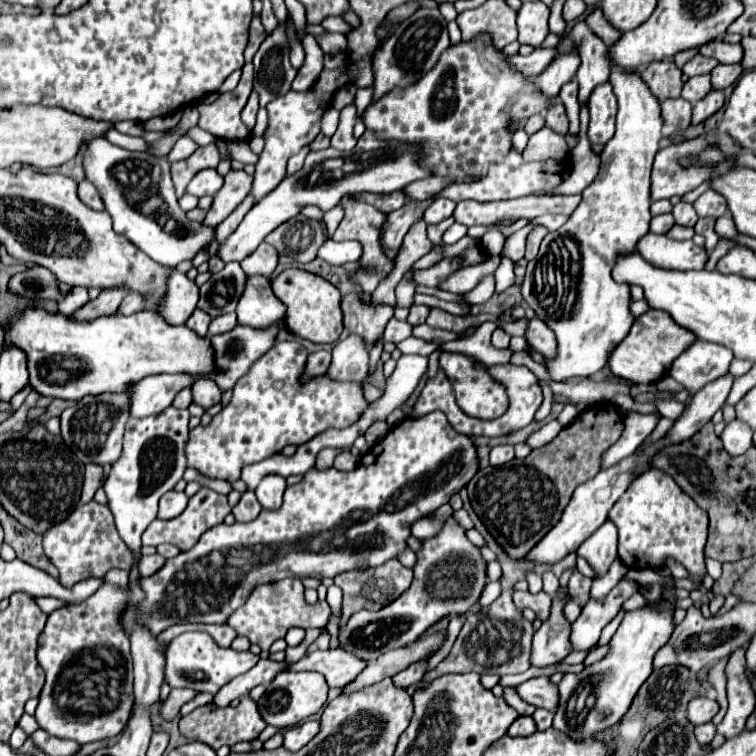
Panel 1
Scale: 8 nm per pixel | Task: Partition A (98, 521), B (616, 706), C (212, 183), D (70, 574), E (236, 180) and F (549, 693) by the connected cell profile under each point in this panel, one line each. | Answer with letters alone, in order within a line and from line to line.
A D
B
C
E
F

